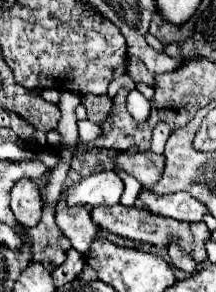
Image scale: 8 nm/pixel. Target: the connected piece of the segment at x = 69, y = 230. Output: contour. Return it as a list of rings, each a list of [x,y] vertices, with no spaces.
[[[62,198],[56,206],[56,224],[70,240],[74,250],[86,254],[90,250],[92,240],[98,236],[98,228],[90,218],[88,208],[84,206],[68,206]]]

